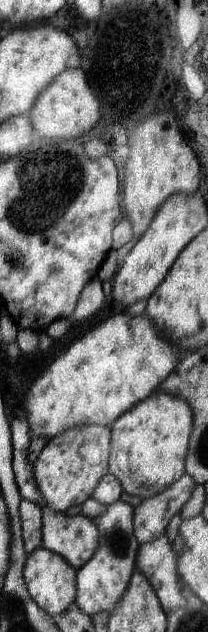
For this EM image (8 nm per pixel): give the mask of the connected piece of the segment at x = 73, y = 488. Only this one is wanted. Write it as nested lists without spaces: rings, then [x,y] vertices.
[[[107,425],[79,426],[65,429],[47,441],[32,464],[33,476],[46,507],[63,513],[93,496],[99,481],[109,472],[110,429]]]

